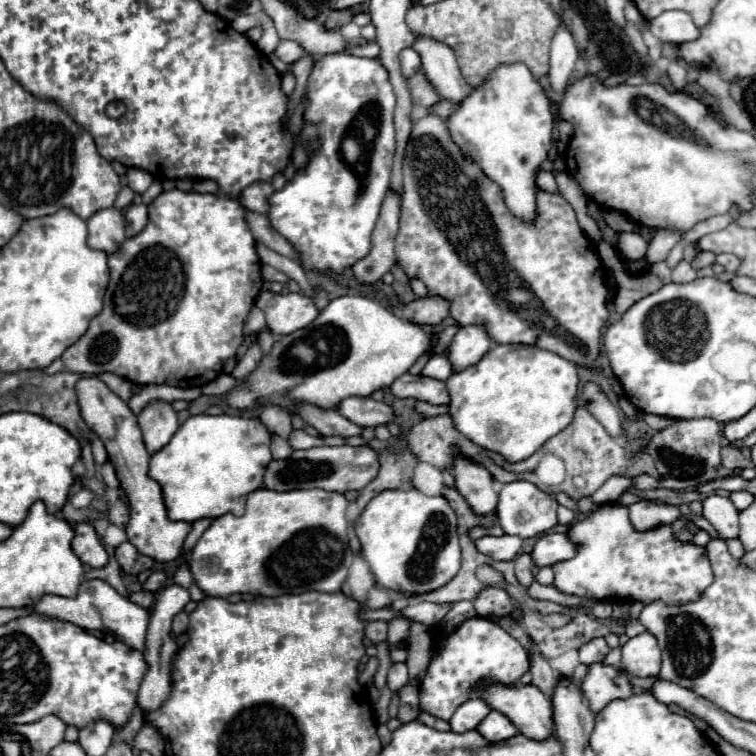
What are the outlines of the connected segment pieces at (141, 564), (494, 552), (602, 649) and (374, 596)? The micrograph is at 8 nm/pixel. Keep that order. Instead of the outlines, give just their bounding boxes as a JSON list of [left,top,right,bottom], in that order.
[[115,542,155,574],[475,536,521,560],[579,638,609,664],[367,586,391,610]]

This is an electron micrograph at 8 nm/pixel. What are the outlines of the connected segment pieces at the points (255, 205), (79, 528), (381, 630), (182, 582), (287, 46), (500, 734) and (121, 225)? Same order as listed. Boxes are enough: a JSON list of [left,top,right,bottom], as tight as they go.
[[239,182,273,214],[71,524,109,568],[365,620,387,644],[173,563,191,588],[275,42,305,64],[477,710,519,742],[87,208,125,254]]

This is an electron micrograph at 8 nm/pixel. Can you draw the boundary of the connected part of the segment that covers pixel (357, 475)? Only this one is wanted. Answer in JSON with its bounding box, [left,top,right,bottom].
[263,446,379,490]

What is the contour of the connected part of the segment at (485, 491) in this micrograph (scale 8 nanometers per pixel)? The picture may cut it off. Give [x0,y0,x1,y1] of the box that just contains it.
[455,454,497,514]

